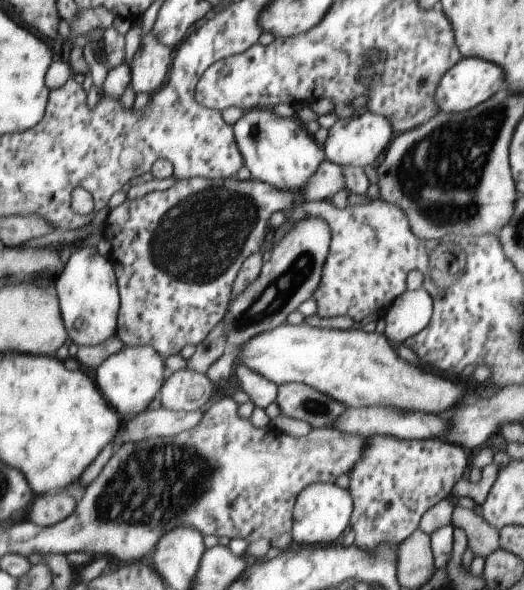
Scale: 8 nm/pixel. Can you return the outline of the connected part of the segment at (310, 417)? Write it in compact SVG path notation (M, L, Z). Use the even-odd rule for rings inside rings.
M301 383L279 385L277 403L281 415L305 421L311 428L331 428L346 409L337 400Z

